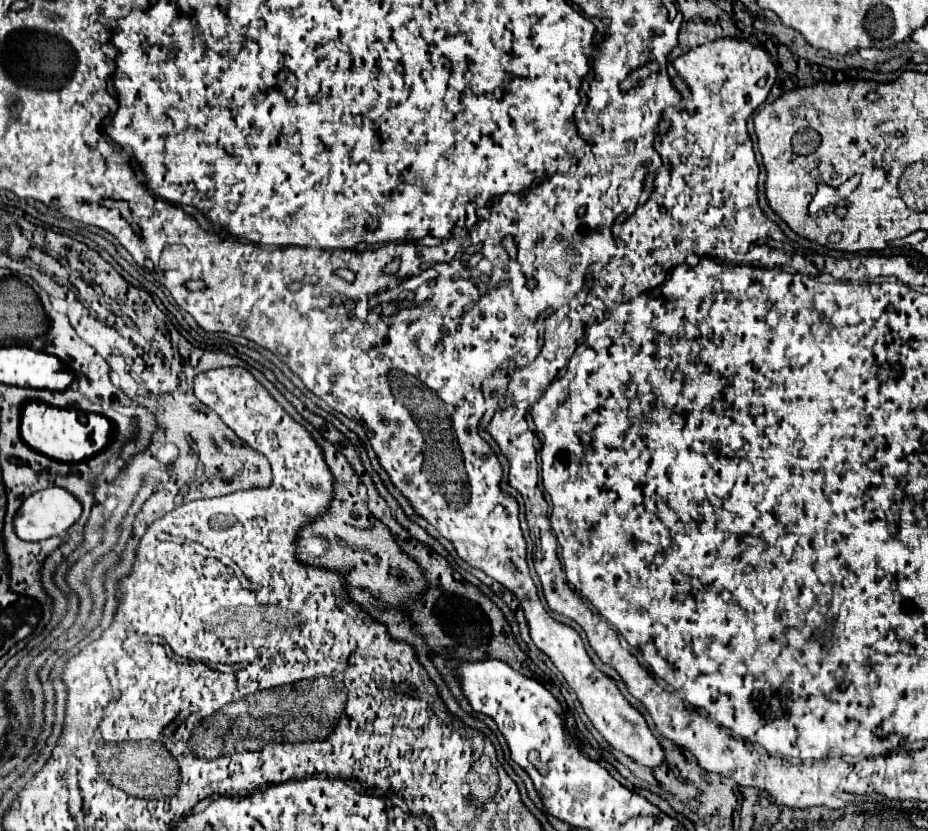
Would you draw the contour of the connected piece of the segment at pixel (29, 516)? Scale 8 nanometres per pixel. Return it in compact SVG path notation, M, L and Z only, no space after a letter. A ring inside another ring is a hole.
M45 488L39 492L33 492L29 498L23 500L23 504L19 506L15 518L13 518L13 528L15 534L21 540L45 540L51 536L61 536L65 534L65 530L81 516L81 504L75 500L75 496L71 496L67 490L63 488ZM47 522L51 522L51 528L47 528Z

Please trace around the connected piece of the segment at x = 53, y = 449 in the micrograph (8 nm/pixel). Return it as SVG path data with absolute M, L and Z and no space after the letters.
M27 402L21 410L21 424L19 432L25 444L29 444L33 450L47 454L49 458L57 458L63 462L79 462L85 458L91 458L93 454L101 452L109 438L111 438L111 422L99 414L83 412L83 410L65 410L47 406L43 402Z

